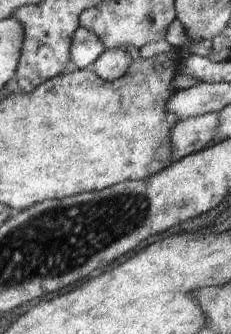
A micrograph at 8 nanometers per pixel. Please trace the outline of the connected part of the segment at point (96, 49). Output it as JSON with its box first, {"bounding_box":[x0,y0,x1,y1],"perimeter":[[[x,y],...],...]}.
{"bounding_box":[70,27,106,70],"perimeter":[[[79,27],[72,35],[72,45],[70,45],[71,66],[78,70],[89,68],[102,55],[103,51],[106,51],[106,47],[103,47],[100,38],[96,37],[92,31]]]}

